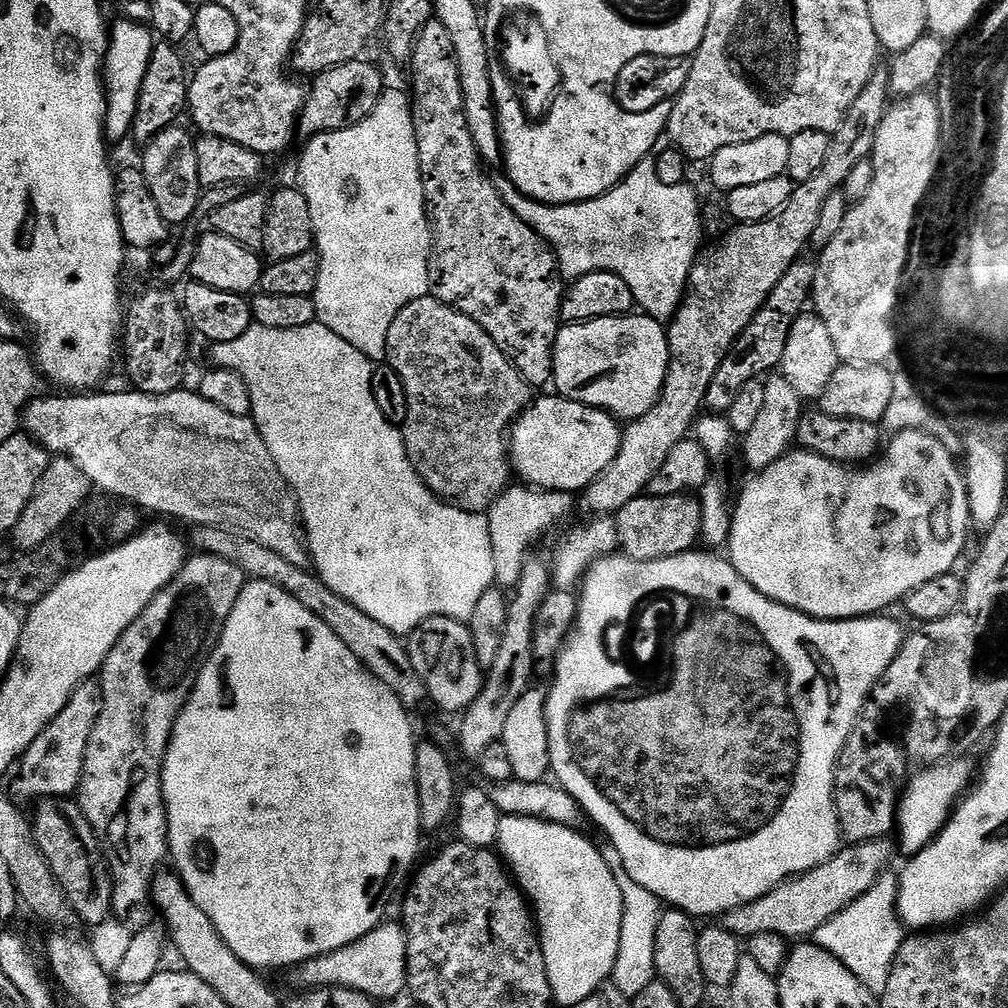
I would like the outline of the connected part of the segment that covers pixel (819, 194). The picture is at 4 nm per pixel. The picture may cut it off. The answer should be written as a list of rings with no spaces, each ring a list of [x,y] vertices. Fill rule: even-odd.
[[[880,66],[866,82],[862,94],[850,102],[842,126],[831,132],[830,150],[826,150],[826,162],[822,162],[818,174],[796,184],[790,202],[786,202],[780,212],[775,212],[771,220],[732,226],[720,244],[709,250],[708,260],[700,258],[696,261],[686,295],[666,328],[668,373],[660,397],[649,412],[623,429],[614,462],[610,462],[604,473],[584,489],[582,499],[590,511],[596,512],[592,514],[618,513],[626,502],[645,495],[650,478],[658,474],[670,450],[674,450],[678,442],[689,439],[704,408],[710,378],[718,374],[718,366],[722,366],[742,330],[746,330],[754,314],[758,314],[770,296],[770,290],[774,290],[786,270],[805,255],[804,247],[809,247],[818,218],[822,216],[822,206],[826,206],[826,198],[843,189],[846,177],[858,162],[871,157],[878,126],[889,107],[888,68]]]

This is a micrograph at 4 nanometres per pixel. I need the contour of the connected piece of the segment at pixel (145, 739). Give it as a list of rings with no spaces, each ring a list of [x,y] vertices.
[[[189,555],[171,582],[148,603],[138,618],[134,618],[122,638],[118,638],[100,667],[100,713],[86,746],[78,803],[104,850],[104,860],[112,876],[113,913],[132,912],[143,900],[145,903],[152,891],[152,879],[163,865],[160,863],[169,859],[168,815],[164,805],[164,783],[160,777],[164,771],[164,756],[178,714],[192,693],[208,655],[216,649],[216,641],[245,583],[245,574],[238,570],[238,566],[217,556]]]

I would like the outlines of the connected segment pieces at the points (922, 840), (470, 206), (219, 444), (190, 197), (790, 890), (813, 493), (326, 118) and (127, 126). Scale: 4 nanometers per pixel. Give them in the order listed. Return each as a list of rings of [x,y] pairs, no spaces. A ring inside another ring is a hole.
[[[956,758],[939,766],[924,766],[905,783],[898,801],[900,848],[907,854],[921,852],[944,829],[958,797],[969,787],[967,759]]]
[[[435,18],[428,20],[426,26],[418,34],[414,42],[412,59],[406,65],[406,71],[412,75],[412,92],[410,91],[410,103],[412,106],[412,121],[414,122],[414,134],[418,142],[418,166],[422,174],[422,194],[424,195],[424,208],[428,211],[428,227],[432,230],[432,253],[428,259],[428,291],[436,300],[444,304],[450,304],[462,314],[469,316],[498,346],[502,354],[522,374],[522,378],[533,386],[549,383],[552,380],[552,350],[556,347],[556,333],[562,327],[560,319],[560,297],[564,295],[565,285],[557,279],[556,255],[539,235],[526,224],[518,215],[510,210],[503,202],[502,196],[496,190],[493,181],[484,174],[485,167],[482,165],[478,150],[474,150],[474,141],[470,139],[470,126],[466,126],[466,108],[462,102],[462,84],[458,78],[458,62],[454,58],[454,46],[450,42],[450,33],[446,26]]]
[[[135,390],[128,392],[104,392],[101,396],[96,394],[60,394],[64,396],[44,396],[33,398],[28,401],[22,413],[22,428],[33,440],[39,442],[42,447],[48,449],[49,453],[56,456],[67,456],[86,474],[89,485],[93,489],[101,488],[104,492],[113,492],[116,496],[121,496],[121,501],[143,510],[145,513],[157,512],[157,517],[177,516],[180,520],[185,520],[188,526],[218,526],[226,530],[234,530],[238,534],[246,534],[246,538],[254,538],[254,542],[262,542],[262,546],[267,546],[269,550],[274,550],[281,558],[286,558],[286,562],[294,562],[294,566],[308,568],[310,557],[305,541],[302,539],[301,529],[298,527],[300,520],[300,507],[296,505],[296,495],[292,493],[292,487],[282,478],[278,466],[274,466],[274,458],[270,458],[270,450],[266,450],[266,442],[262,442],[262,434],[257,430],[256,424],[252,421],[251,415],[239,416],[231,413],[223,403],[216,404],[200,396],[199,391],[181,390],[162,394],[161,396],[147,396]]]
[[[173,126],[162,130],[149,140],[143,149],[144,177],[150,186],[150,194],[154,194],[154,202],[158,202],[158,210],[162,210],[162,218],[166,218],[169,226],[184,224],[192,215],[197,215],[202,195],[198,178],[196,140],[186,129],[180,127]]]
[[[887,839],[849,843],[829,860],[808,872],[801,872],[754,902],[746,902],[723,913],[722,927],[730,934],[747,938],[754,934],[782,934],[790,942],[815,937],[818,926],[826,926],[834,914],[846,910],[850,902],[862,898],[879,876],[885,875],[892,848]],[[800,936],[800,937],[799,937]]]
[[[907,428],[904,432],[895,433],[890,440],[892,441],[889,444],[887,441],[882,455],[873,459],[867,466],[849,466],[836,460],[827,460],[813,452],[792,450],[788,455],[778,458],[778,462],[774,462],[766,470],[755,473],[751,477],[753,480],[745,486],[740,501],[737,504],[735,501],[732,533],[726,545],[727,555],[738,574],[746,578],[746,582],[750,582],[750,586],[754,586],[754,590],[758,590],[766,598],[777,600],[779,604],[785,604],[787,608],[793,608],[807,616],[813,616],[815,620],[858,620],[862,616],[883,613],[888,610],[884,608],[890,607],[891,604],[899,605],[904,597],[918,590],[918,586],[930,582],[930,578],[949,575],[955,569],[952,567],[955,566],[956,559],[968,540],[968,532],[970,533],[972,515],[968,505],[965,473],[957,457],[950,455],[938,442],[938,438],[931,437],[930,434]]]
[[[368,58],[351,60],[345,64],[334,66],[330,70],[320,73],[311,81],[311,84],[304,97],[304,108],[300,111],[298,121],[299,135],[304,135],[304,138],[319,136],[322,132],[337,132],[362,122],[362,118],[366,118],[370,114],[370,110],[374,110],[374,106],[378,106],[380,96],[386,91],[383,74],[368,61]]]
[[[120,18],[113,28],[111,25],[108,49],[102,57],[102,79],[108,97],[106,136],[109,141],[129,139],[134,114],[138,110],[138,94],[142,90],[142,78],[146,78],[146,66],[150,62],[153,43],[153,33],[143,23]]]

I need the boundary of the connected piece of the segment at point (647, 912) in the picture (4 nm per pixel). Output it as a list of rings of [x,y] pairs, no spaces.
[[[605,843],[600,848],[602,858],[606,866],[610,866],[610,874],[614,874],[614,882],[618,882],[618,890],[622,890],[622,934],[618,938],[618,958],[614,962],[610,980],[624,998],[630,998],[639,994],[646,986],[650,986],[652,980],[657,979],[656,967],[654,966],[654,938],[658,934],[658,922],[662,911],[662,901],[646,886],[638,886],[626,866],[622,862],[622,854],[614,845]]]

